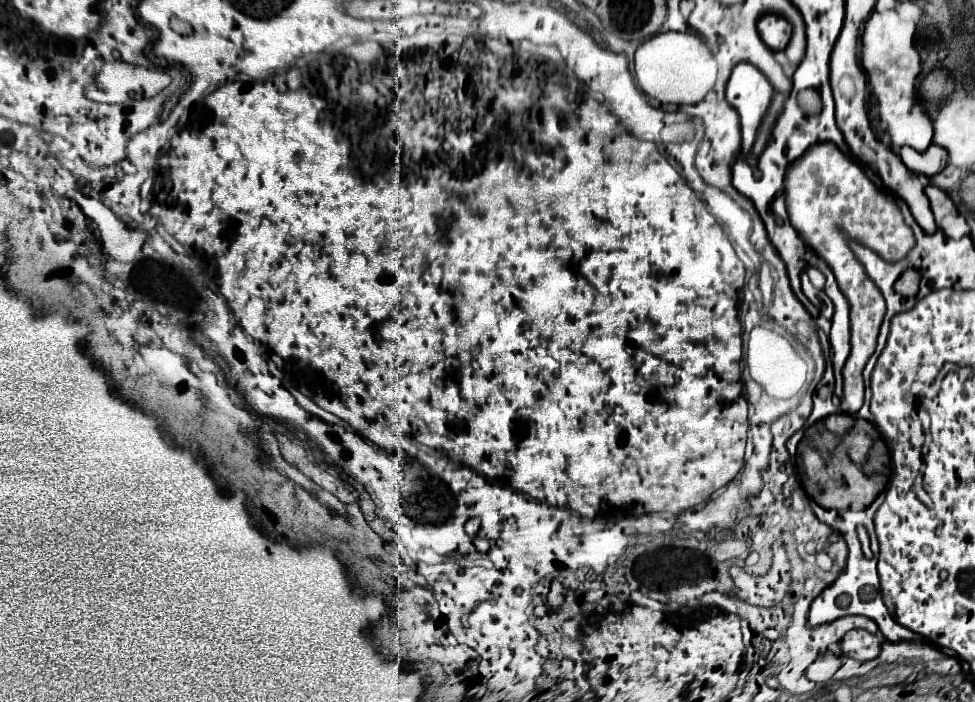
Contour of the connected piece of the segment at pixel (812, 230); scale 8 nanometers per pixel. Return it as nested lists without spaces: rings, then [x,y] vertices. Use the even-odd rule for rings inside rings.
[[[815,143],[815,147],[809,147],[807,153],[789,167],[785,177],[791,225],[817,255],[823,255],[823,259],[843,259],[851,249],[849,243],[855,241],[869,247],[885,261],[899,261],[915,245],[913,231],[905,225],[893,197],[881,193],[860,166],[833,143]],[[839,227],[845,227],[851,235],[839,235]]]

